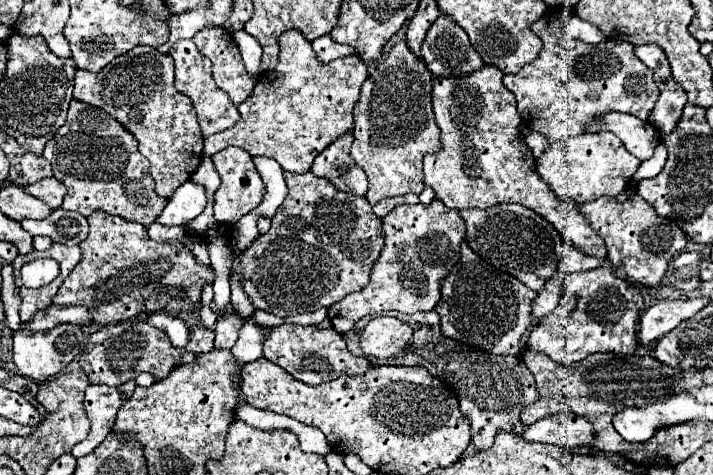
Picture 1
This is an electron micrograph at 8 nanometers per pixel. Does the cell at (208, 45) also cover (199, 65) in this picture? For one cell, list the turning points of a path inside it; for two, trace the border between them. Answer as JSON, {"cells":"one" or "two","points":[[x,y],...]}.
{"cells":"two","points":[[191,40],[198,48],[198,51],[211,61],[211,72],[216,85],[225,94],[228,94],[234,105],[238,106]]}

